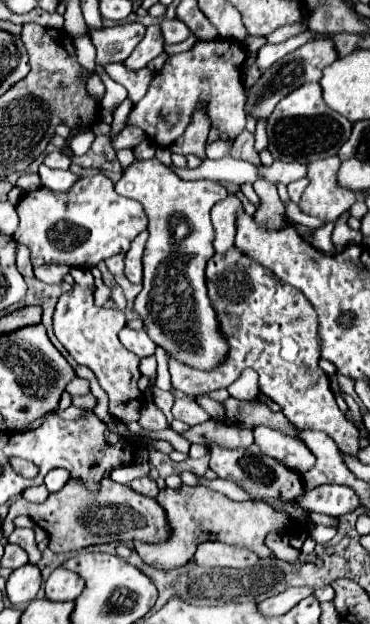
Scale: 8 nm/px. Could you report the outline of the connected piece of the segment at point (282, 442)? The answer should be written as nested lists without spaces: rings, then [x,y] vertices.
[[[253,426],[253,436],[255,436],[255,444],[261,448],[261,452],[265,452],[267,456],[273,456],[277,460],[285,460],[285,464],[297,472],[307,472],[313,464],[315,464],[315,456],[311,454],[311,450],[293,440],[283,436],[281,432],[273,430],[273,428],[265,428],[265,426]]]

